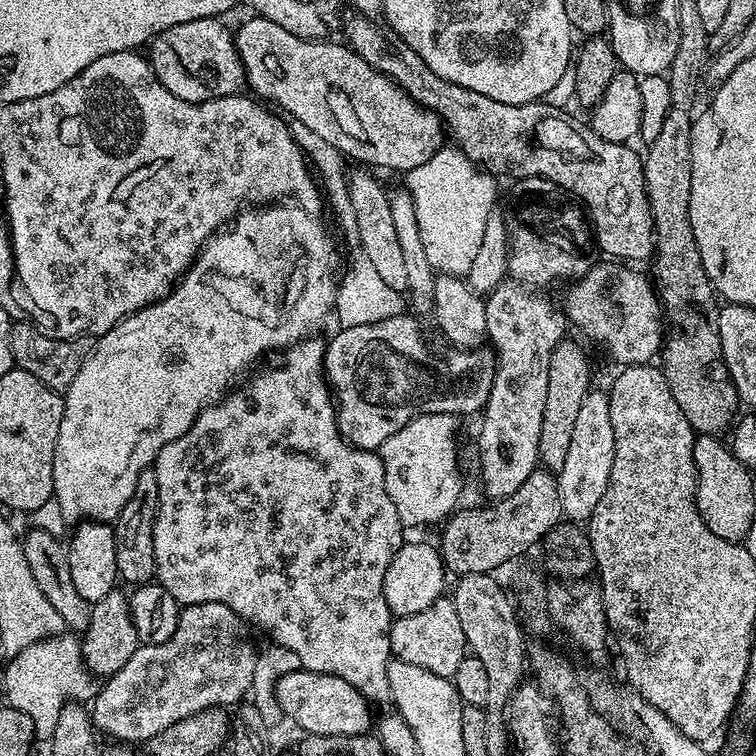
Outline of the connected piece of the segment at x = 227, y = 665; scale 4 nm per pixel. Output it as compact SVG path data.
M198 603L183 607L178 626L166 642L140 645L130 660L101 685L90 708L93 727L103 735L106 733L118 739L115 741L142 744L154 734L194 713L237 705L251 691L254 680L258 648L254 646L251 634L251 627L222 603Z

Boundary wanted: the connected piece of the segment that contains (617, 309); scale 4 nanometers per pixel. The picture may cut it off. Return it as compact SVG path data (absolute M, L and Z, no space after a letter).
M597 263L585 276L580 277L571 285L572 288L562 299L562 308L569 321L576 324L588 336L593 336L614 359L617 365L646 364L656 359L662 352L662 337L666 332L666 317L662 311L660 297L654 287L653 281L647 275L635 272L635 267L620 266L613 274L604 264Z

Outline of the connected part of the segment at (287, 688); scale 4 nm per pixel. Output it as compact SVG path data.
M301 670L298 672L291 672L283 676L281 680L276 684L276 703L280 705L280 711L285 717L289 716L298 727L301 728L301 733L309 736L363 736L369 731L368 728L372 724L372 712L370 709L370 701L363 696L361 692L354 686L350 686L350 682L346 682L346 678L338 678L334 674L322 674L321 672L310 672L307 670Z

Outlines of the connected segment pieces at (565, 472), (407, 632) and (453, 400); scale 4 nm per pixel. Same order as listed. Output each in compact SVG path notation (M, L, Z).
M593 390L582 402L570 438L570 450L566 450L566 462L562 462L562 470L558 474L560 506L569 521L587 522L592 519L598 502L602 502L602 494L606 494L610 466L614 466L614 422L610 420L608 392Z
M441 598L426 610L406 617L395 617L390 630L390 646L395 659L422 666L422 670L430 670L430 674L450 678L464 660L468 643L454 602L451 598Z
M405 314L388 318L382 322L374 322L366 326L350 326L349 328L340 328L337 336L327 341L324 349L324 375L332 389L334 403L336 406L336 423L340 425L340 435L345 437L349 444L357 450L378 450L398 430L402 430L411 420L418 419L419 416L450 416L461 418L460 416L472 416L483 413L484 403L490 398L492 389L492 378L494 375L494 352L491 347L481 346L471 350L452 350L448 360L439 360L426 345L420 341L421 321L415 315Z

